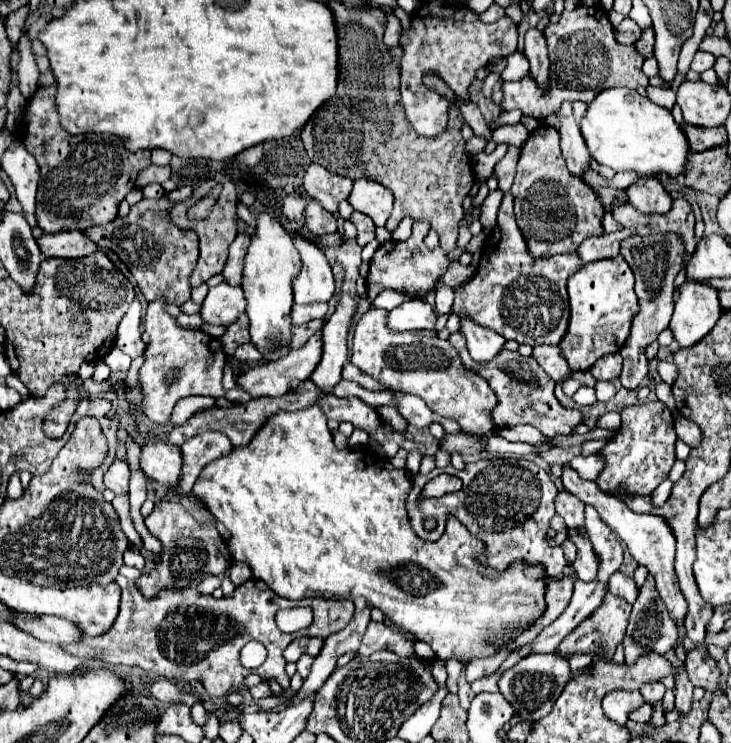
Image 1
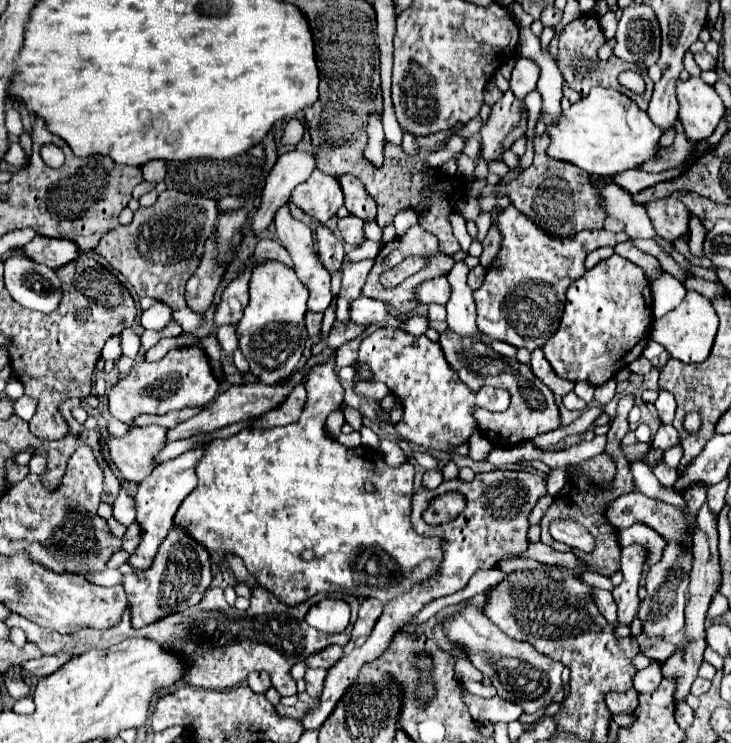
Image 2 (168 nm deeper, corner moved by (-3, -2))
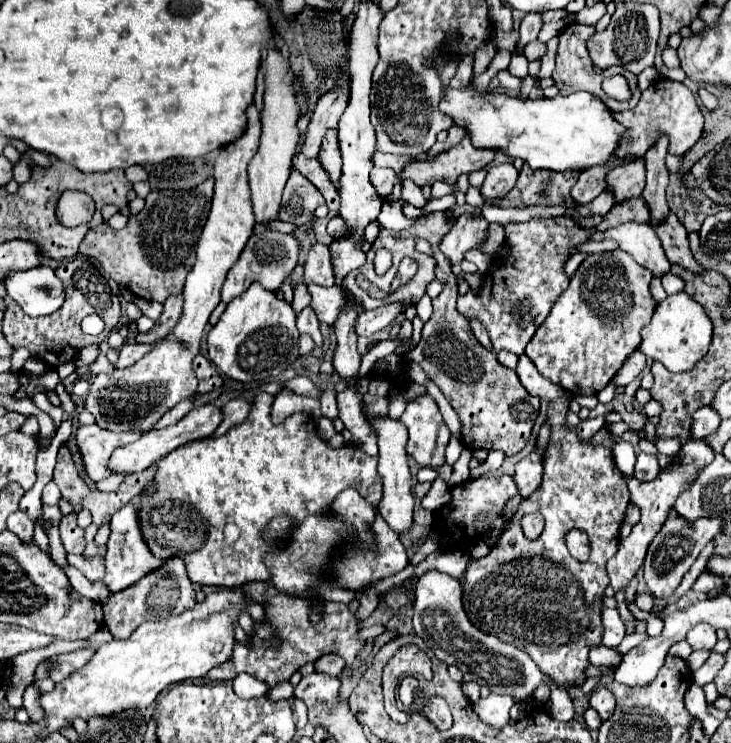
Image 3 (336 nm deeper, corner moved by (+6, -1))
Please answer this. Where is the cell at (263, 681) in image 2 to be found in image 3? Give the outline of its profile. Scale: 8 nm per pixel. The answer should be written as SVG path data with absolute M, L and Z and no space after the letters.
M239 673L239 677L233 679L233 691L241 697L241 699L253 699L253 697L263 697L267 695L269 687L263 685L263 681L247 675L247 673Z

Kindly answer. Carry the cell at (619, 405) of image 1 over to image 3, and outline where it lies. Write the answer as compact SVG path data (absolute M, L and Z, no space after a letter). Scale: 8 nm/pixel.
M639 453L637 455L637 465L635 465L635 477L641 481L653 481L659 475L659 467L657 467L657 455L649 455L649 453Z

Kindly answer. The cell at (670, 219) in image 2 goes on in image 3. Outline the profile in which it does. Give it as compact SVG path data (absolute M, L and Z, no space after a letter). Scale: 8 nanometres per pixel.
M669 213L669 217L659 223L659 227L655 229L655 233L659 235L661 239L661 245L667 253L667 259L673 263L673 265L679 265L695 275L703 273L705 269L695 261L691 249L689 249L689 241L687 241L687 231L685 227L679 223L679 219Z

